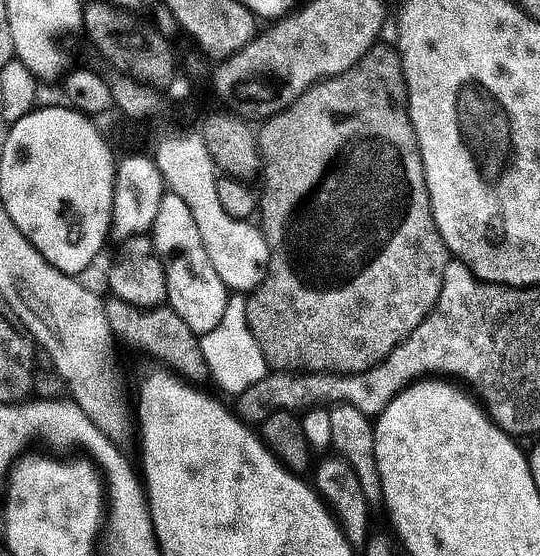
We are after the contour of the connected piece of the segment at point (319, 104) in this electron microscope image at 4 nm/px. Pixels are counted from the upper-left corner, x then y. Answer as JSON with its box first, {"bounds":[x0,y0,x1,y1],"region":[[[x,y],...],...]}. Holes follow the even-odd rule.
{"bounds":[247,44,452,374],"region":[[[379,44],[369,50],[348,72],[335,78],[318,82],[300,100],[296,100],[287,110],[281,110],[273,118],[263,121],[257,135],[260,155],[260,179],[262,178],[262,196],[260,192],[260,229],[270,249],[270,263],[266,269],[266,279],[261,286],[247,297],[248,324],[252,336],[263,350],[263,355],[271,367],[282,372],[313,372],[315,374],[364,374],[376,368],[400,344],[404,344],[424,324],[424,320],[436,308],[444,284],[446,267],[452,261],[452,255],[445,244],[440,244],[441,236],[436,228],[432,204],[428,196],[428,184],[424,172],[424,160],[416,140],[414,125],[409,113],[397,114],[409,107],[408,88],[404,80],[402,58],[393,45]],[[434,254],[434,262],[426,264],[428,272],[422,272],[424,260],[418,256]]]}

